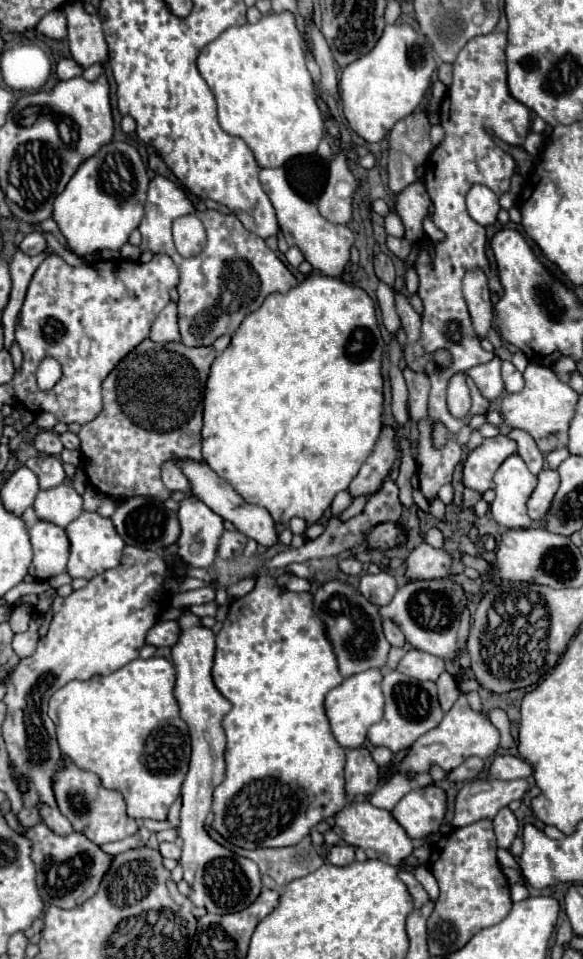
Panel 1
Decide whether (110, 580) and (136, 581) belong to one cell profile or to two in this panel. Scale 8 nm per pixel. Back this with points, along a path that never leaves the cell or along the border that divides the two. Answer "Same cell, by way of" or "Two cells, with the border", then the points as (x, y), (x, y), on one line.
Same cell, by way of (135, 582)

